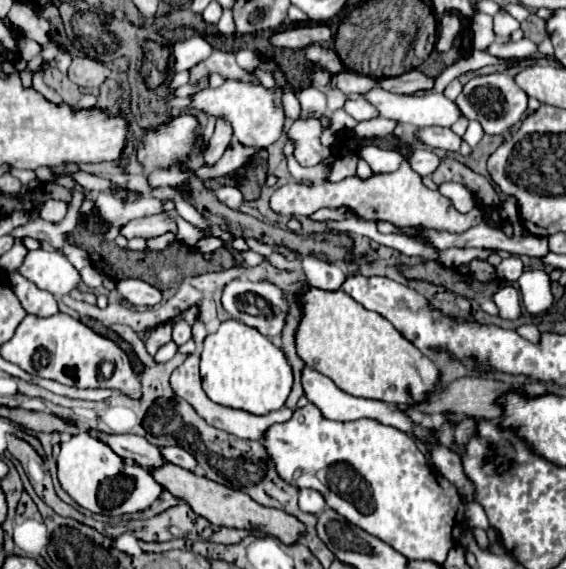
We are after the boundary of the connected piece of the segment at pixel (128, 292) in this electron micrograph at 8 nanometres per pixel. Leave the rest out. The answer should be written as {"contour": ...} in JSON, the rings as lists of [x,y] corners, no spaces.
{"contour":[[[122,279],[118,281],[118,293],[136,305],[156,305],[162,299],[162,293],[140,279]]]}

